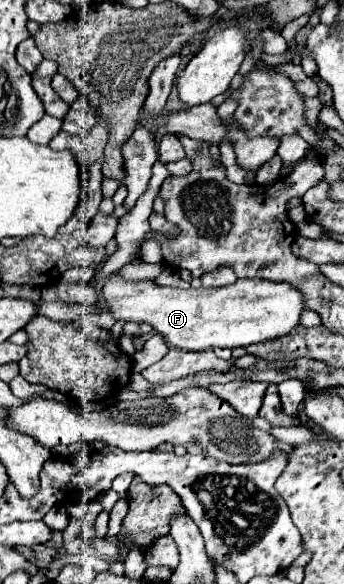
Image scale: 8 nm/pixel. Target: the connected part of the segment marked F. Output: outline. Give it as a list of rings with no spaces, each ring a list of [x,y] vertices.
[[[120,271],[112,273],[102,287],[100,303],[116,321],[134,321],[134,323],[148,323],[156,333],[160,333],[168,345],[184,351],[204,351],[214,347],[228,347],[228,349],[246,349],[252,343],[260,343],[266,339],[276,339],[288,335],[290,329],[300,325],[300,315],[306,309],[302,301],[302,293],[294,289],[294,285],[266,281],[266,279],[238,279],[226,287],[188,287],[188,289],[174,289],[162,287],[156,281],[128,281],[122,277]]]

